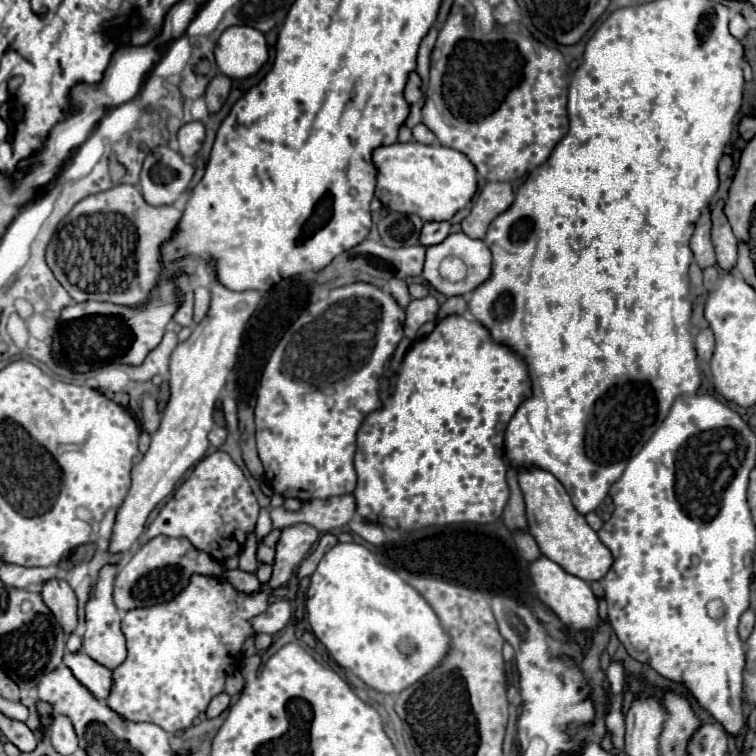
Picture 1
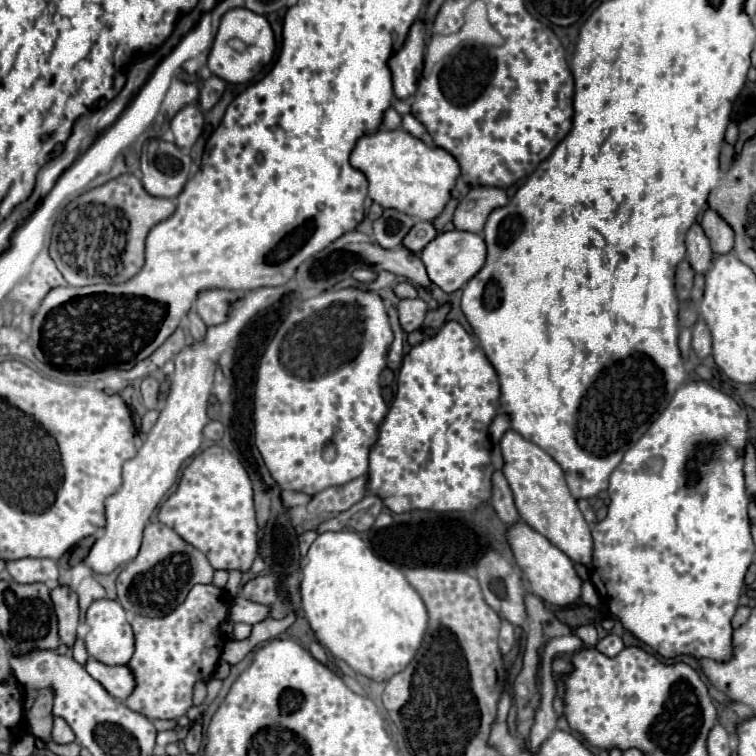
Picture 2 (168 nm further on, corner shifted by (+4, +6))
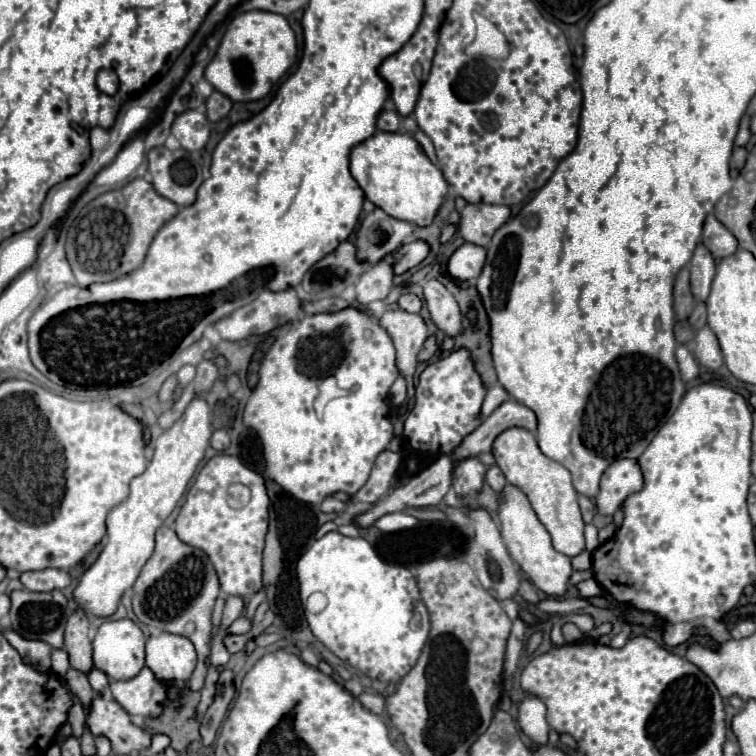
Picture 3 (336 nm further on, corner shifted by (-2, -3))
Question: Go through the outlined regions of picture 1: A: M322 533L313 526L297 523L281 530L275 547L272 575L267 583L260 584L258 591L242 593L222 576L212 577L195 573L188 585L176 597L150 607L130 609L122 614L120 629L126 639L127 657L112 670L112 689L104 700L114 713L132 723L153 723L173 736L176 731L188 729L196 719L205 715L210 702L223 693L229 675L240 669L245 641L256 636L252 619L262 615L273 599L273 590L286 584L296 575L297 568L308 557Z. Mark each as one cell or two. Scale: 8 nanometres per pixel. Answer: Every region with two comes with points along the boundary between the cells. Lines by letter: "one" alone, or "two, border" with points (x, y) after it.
A: one

